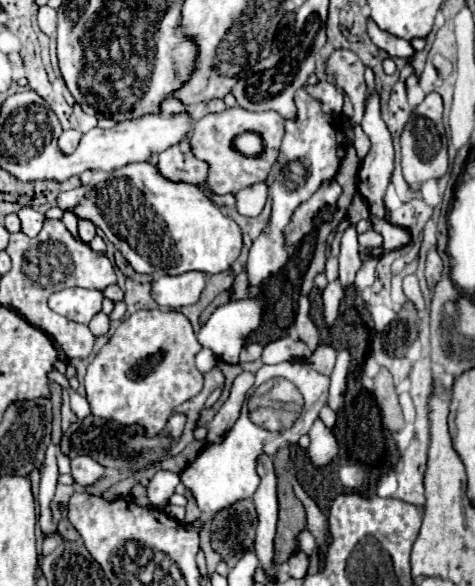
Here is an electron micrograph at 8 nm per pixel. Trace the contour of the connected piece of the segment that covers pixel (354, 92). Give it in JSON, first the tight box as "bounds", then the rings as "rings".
{"bounds":[326,50,366,122],"rings":[[[334,50],[326,60],[326,74],[332,76],[334,86],[342,90],[354,104],[354,122],[362,120],[366,102],[366,82],[362,60],[350,50]]]}

